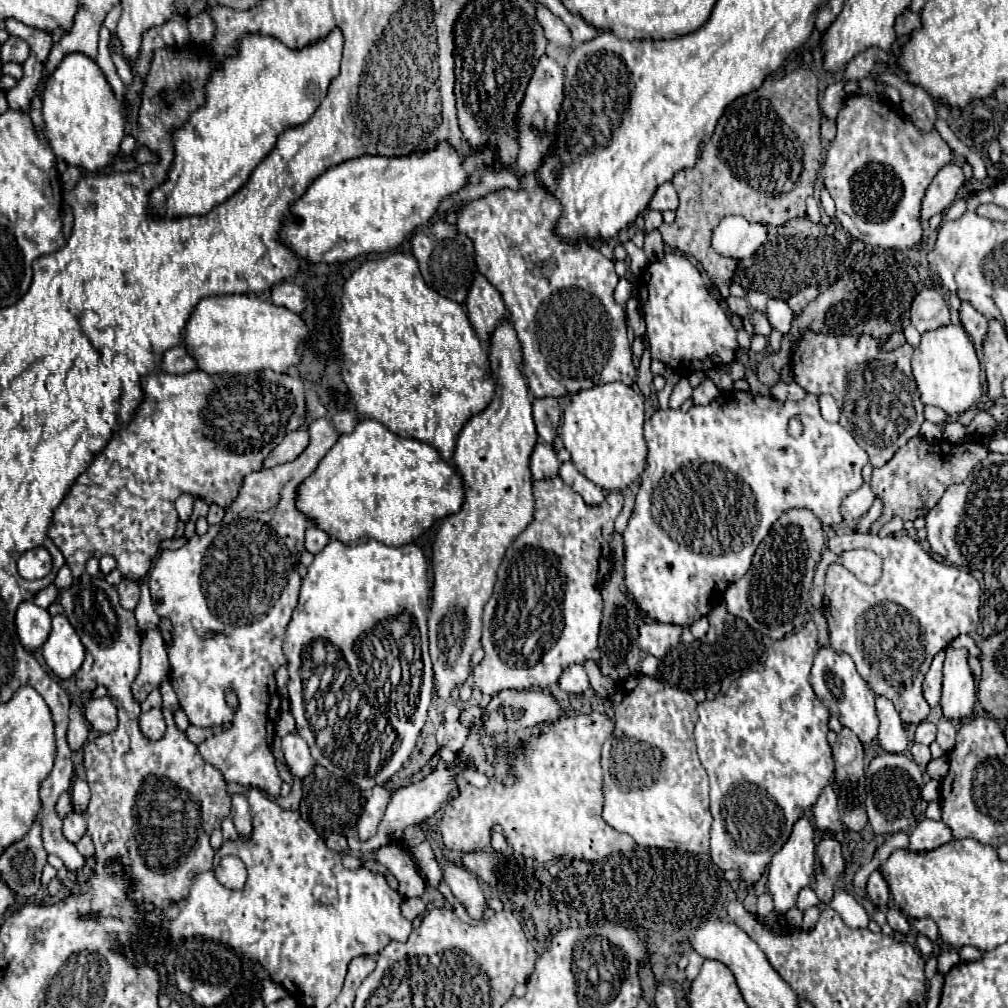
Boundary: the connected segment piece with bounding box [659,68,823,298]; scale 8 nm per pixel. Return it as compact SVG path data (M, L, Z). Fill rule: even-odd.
M797 68L783 78L767 76L757 90L733 100L725 108L711 140L701 150L697 164L673 176L671 184L679 194L679 206L675 222L659 226L663 242L673 250L677 248L685 256L697 258L709 272L723 298L729 296L729 284L735 274L737 262L733 258L723 258L715 254L715 250L711 250L711 230L715 228L715 222L729 214L737 214L749 222L761 222L767 226L781 226L789 220L803 218L807 214L805 202L809 196L813 196L817 170L821 168L823 158L819 126L821 116L817 104L817 78L809 68Z

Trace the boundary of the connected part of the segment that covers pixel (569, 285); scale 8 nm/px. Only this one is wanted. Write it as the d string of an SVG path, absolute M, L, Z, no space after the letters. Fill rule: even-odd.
M533 174L523 176L521 184L523 190L513 192L505 188L467 202L461 208L457 226L461 234L467 234L475 242L477 268L497 288L507 306L511 324L521 344L523 374L531 394L535 398L565 396L615 380L631 386L635 378L635 366L627 336L627 316L625 308L613 300L613 290L619 282L615 274L615 262L605 258L585 238L579 238L575 244L571 244L555 234L555 226L563 216L561 202L547 194L547 190L537 184Z

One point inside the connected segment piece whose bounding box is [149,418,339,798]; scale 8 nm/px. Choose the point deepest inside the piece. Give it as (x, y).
(249, 614)

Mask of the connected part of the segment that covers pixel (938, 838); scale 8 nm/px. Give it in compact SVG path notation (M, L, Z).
M925 818L911 832L909 850L915 850L915 852L933 850L933 848L939 848L939 846L947 844L949 840L953 840L953 836L951 836L951 830L949 830L949 826L945 822Z

